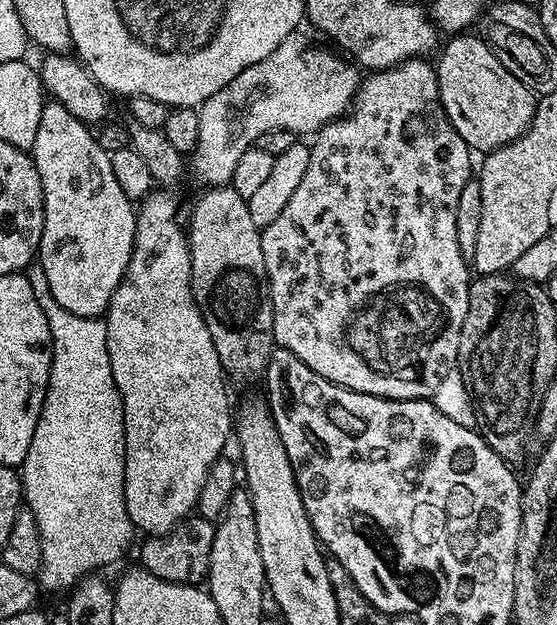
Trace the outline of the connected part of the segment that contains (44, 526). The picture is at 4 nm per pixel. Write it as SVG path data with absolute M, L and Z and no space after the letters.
M39 263L28 266L26 276L30 287L34 287L34 295L38 295L38 303L50 323L50 335L52 336L52 370L47 385L46 399L43 401L42 411L39 413L38 426L35 428L34 436L31 439L30 448L26 459L20 466L22 495L27 505L35 515L39 538L41 539L42 564L40 575L43 575L45 583L54 588L71 588L76 581L80 580L98 567L104 567L116 562L128 549L134 534L134 526L129 519L129 512L126 511L125 503L125 419L124 404L121 401L121 393L117 384L114 383L114 375L110 367L110 355L108 354L108 336L106 335L106 320L100 317L83 317L74 315L54 299L54 291L50 291L50 273Z

